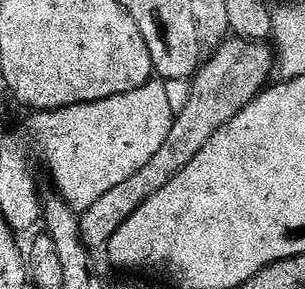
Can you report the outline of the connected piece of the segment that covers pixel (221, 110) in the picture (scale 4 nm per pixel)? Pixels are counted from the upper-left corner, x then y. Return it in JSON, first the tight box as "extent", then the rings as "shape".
{"extent":[78,39,276,249],"shape":[[[227,39],[216,51],[209,53],[207,60],[210,61],[207,64],[205,61],[189,81],[190,97],[177,109],[172,130],[168,130],[168,138],[164,138],[164,146],[160,146],[156,155],[147,164],[140,166],[140,170],[132,174],[132,178],[127,178],[120,182],[120,186],[108,190],[108,194],[102,195],[80,213],[78,225],[87,248],[105,249],[112,234],[116,234],[116,230],[120,230],[120,226],[124,226],[124,222],[128,222],[128,218],[132,218],[132,214],[136,214],[136,210],[140,210],[140,206],[144,206],[144,202],[152,198],[152,194],[157,194],[161,188],[168,186],[170,179],[184,170],[184,166],[188,166],[188,162],[192,162],[196,154],[200,154],[204,142],[208,142],[208,138],[212,138],[216,130],[236,118],[236,114],[240,114],[244,106],[251,104],[264,91],[268,84],[266,79],[270,72],[272,76],[276,68],[276,57],[271,45],[257,40]]]}

